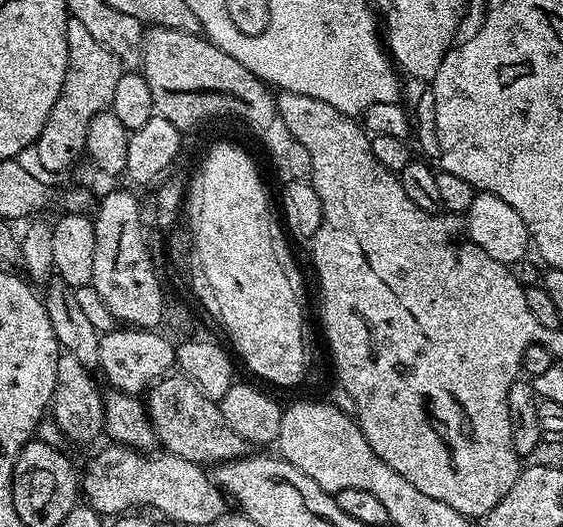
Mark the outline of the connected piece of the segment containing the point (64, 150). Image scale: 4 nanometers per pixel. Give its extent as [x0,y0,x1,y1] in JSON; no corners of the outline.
[36,17,124,172]

